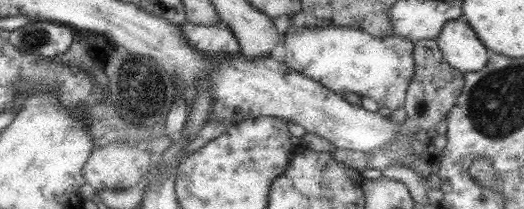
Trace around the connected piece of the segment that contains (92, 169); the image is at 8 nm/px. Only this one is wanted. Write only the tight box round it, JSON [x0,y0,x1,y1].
[81,143,152,190]

